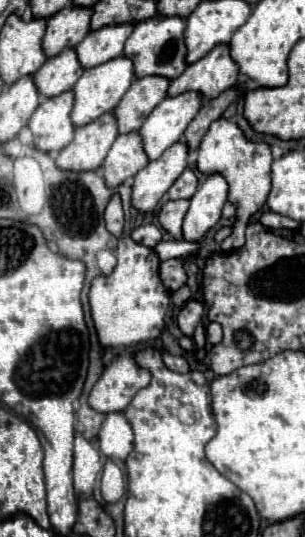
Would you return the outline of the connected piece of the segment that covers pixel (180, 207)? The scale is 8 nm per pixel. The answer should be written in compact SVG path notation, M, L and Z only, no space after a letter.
M168 200L162 204L160 212L158 212L158 222L160 226L174 238L174 240L182 240L182 220L186 216L188 210L188 200Z

